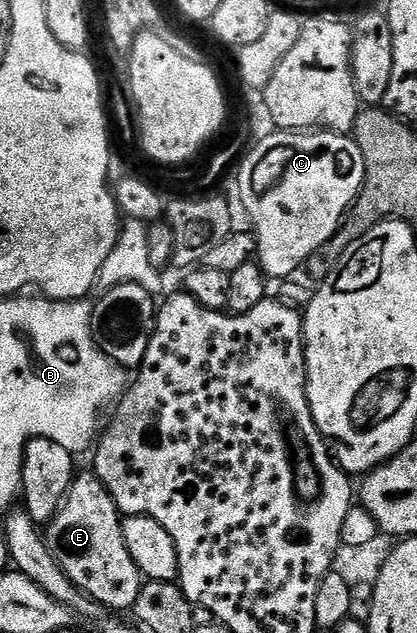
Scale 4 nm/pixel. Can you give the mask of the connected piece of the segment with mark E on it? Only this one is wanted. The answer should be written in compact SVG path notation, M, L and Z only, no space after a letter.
M93 473L75 474L74 483L69 493L62 500L62 505L53 519L44 527L44 538L52 557L60 561L60 569L68 573L70 580L76 584L85 595L101 603L103 608L114 611L129 612L133 608L136 597L140 597L140 589L144 582L142 571L132 561L132 553L128 553L128 545L124 541L122 532L123 516L118 510L116 501L108 493L108 489L100 482L98 476Z

